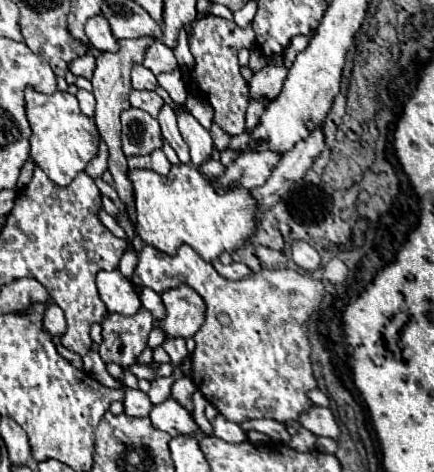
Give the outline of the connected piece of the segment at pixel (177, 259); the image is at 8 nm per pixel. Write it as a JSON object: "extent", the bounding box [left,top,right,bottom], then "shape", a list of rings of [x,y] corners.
{"extent":[132,246,324,424],"shape":[[[144,246],[132,282],[152,288],[158,294],[164,294],[180,284],[194,288],[206,302],[206,322],[204,334],[196,334],[196,348],[190,356],[192,362],[192,380],[204,398],[226,418],[236,424],[248,418],[272,418],[278,422],[296,420],[300,412],[308,410],[312,402],[306,392],[316,388],[310,364],[310,344],[306,338],[304,322],[318,308],[324,294],[324,284],[310,274],[300,274],[296,270],[260,270],[244,280],[224,280],[204,262],[190,246],[182,246],[176,256],[166,256],[152,246]]]}

